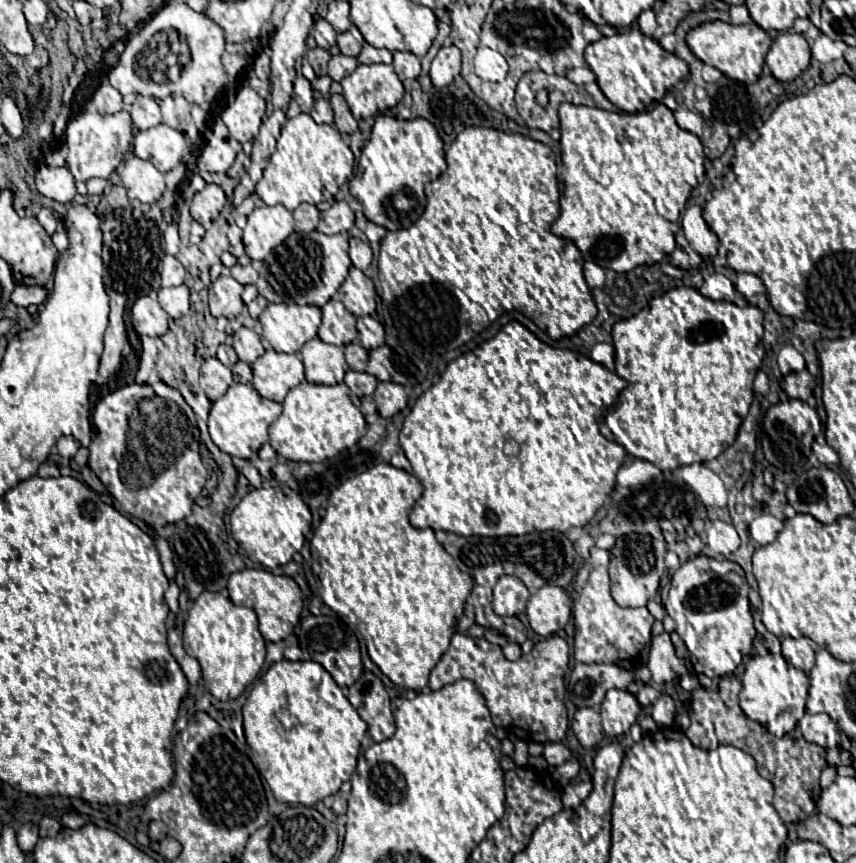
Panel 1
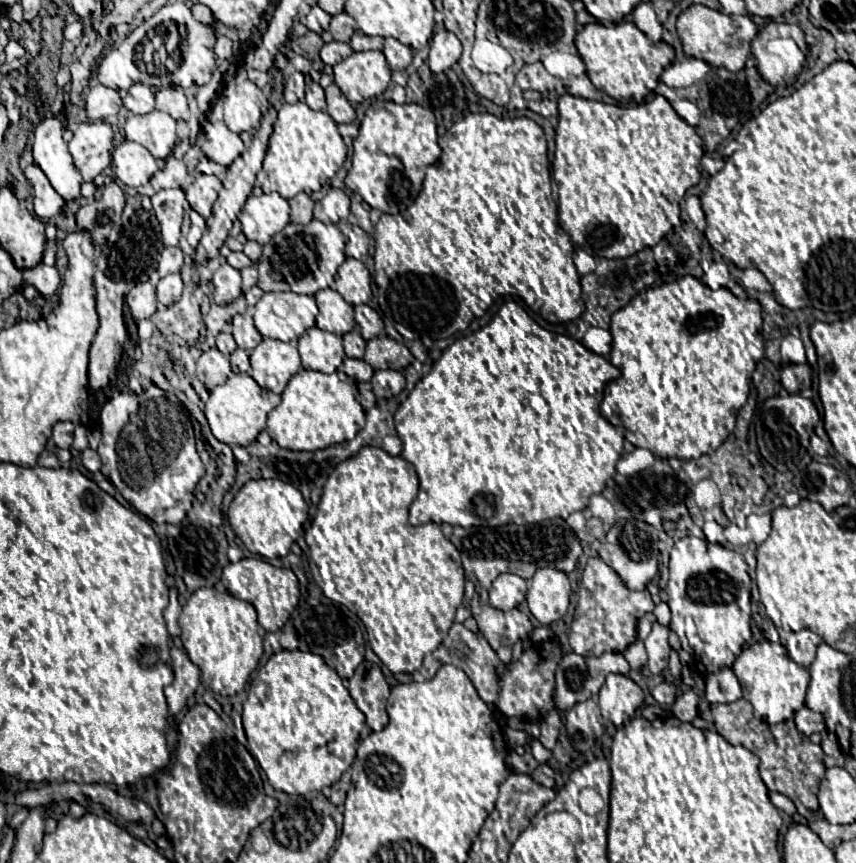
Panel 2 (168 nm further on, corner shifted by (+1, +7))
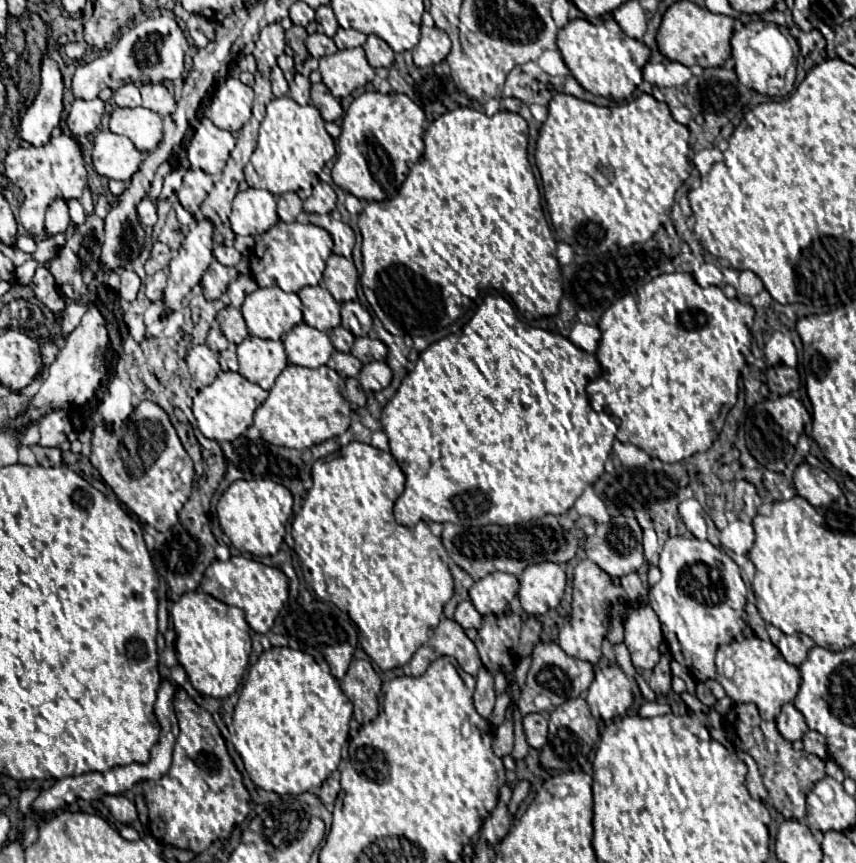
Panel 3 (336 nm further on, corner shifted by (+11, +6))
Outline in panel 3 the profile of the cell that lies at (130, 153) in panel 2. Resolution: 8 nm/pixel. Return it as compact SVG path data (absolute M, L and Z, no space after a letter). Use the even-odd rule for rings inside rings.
M101 131L95 137L93 165L99 175L127 183L139 169L141 161L141 153L127 137L115 135L111 131Z

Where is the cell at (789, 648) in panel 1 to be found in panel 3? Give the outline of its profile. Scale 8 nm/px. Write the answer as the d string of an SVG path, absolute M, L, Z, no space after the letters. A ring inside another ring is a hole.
M784 635L775 641L777 647L786 661L791 665L801 665L807 651L815 646L813 640L807 635Z

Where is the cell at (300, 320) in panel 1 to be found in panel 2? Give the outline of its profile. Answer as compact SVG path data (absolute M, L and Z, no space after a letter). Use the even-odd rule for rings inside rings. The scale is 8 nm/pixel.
M267 292L259 298L253 310L253 320L263 338L275 338L283 342L295 342L305 330L315 326L317 304L313 296L301 296L295 292Z

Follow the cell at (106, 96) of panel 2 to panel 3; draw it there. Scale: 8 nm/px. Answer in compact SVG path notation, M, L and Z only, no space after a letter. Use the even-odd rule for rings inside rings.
M99 97L91 101L75 99L67 117L67 125L73 135L89 135L99 127L103 113L105 113L105 103Z

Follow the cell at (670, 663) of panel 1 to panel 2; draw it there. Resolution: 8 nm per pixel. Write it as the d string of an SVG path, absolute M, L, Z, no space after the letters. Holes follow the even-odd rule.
M659 622L653 624L651 634L645 638L645 650L647 650L647 668L651 674L661 674L667 668L667 660L669 660L669 644L667 644L667 636L669 636L669 628L661 626Z

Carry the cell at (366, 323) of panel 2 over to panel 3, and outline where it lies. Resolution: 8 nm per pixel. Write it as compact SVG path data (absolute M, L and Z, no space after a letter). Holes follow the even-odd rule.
M343 303L341 325L349 329L355 337L363 337L371 331L371 315L359 303Z

